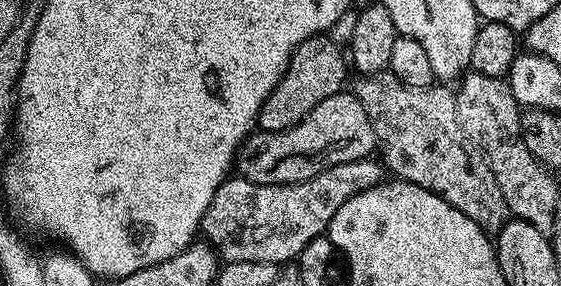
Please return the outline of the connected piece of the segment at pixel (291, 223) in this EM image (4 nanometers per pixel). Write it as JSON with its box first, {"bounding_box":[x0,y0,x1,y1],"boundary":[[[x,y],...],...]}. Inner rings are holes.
{"bounding_box":[200,157,382,265],"boundary":[[[370,157],[335,165],[298,183],[263,185],[230,177],[219,185],[211,205],[207,205],[200,234],[225,263],[267,261],[278,265],[288,264],[296,260],[310,241],[322,238],[328,232],[331,217],[335,217],[343,201],[382,182],[381,171],[382,164]]]}

